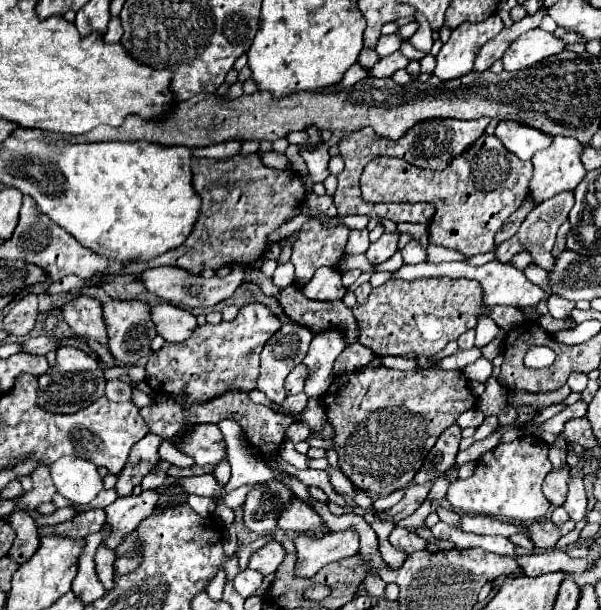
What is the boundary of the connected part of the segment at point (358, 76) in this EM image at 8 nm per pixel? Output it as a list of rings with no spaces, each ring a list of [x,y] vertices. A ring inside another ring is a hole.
[[[355,62],[347,72],[345,72],[345,76],[343,76],[343,80],[337,84],[339,88],[347,88],[347,86],[353,86],[355,82],[359,82],[359,80],[363,80],[363,78],[367,78],[367,74],[369,74],[369,70],[367,68],[363,68],[359,62]]]

